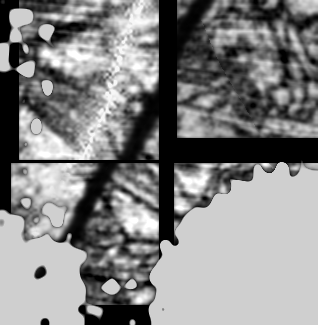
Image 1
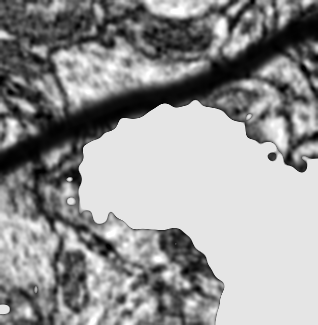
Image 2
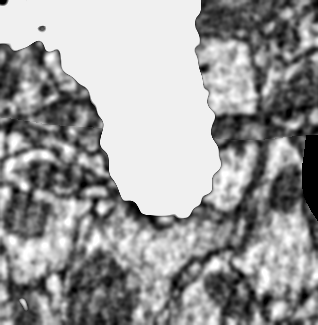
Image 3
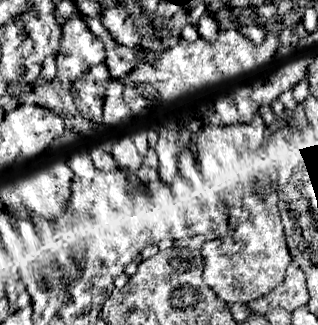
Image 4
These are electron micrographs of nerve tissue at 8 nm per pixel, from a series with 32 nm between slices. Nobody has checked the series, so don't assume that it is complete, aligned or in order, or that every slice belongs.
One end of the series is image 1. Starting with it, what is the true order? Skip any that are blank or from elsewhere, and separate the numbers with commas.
1, 2, 3, 4

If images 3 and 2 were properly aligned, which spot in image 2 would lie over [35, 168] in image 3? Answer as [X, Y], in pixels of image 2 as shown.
[235, 97]

